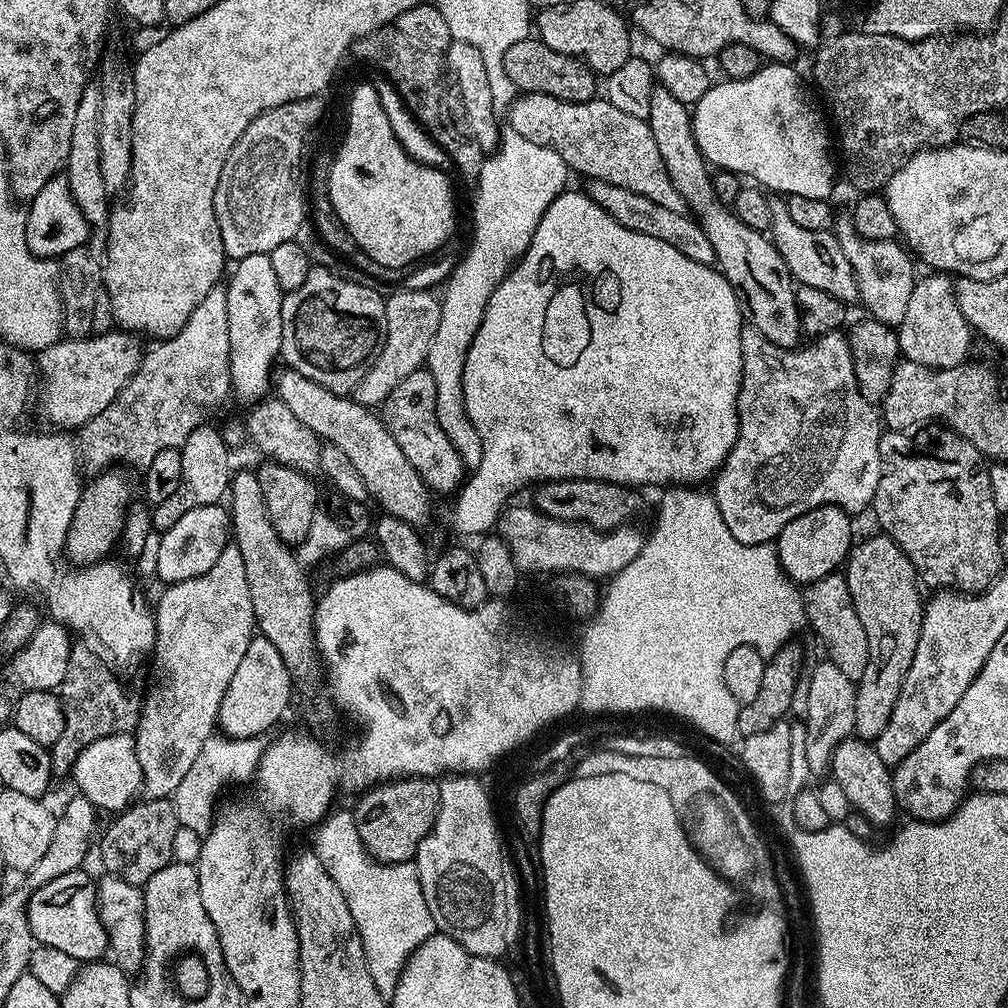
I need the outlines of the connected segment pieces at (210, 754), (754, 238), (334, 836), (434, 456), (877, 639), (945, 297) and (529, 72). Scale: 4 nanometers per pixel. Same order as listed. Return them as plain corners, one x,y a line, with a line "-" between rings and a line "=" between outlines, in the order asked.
213,734
202,742
198,758
190,765
190,771
178,782
178,790
171,794
174,814
181,828
194,830
194,834
205,837
212,831
214,811
212,812
212,795
223,786
224,780
240,780
244,775
255,773
266,747
265,741
258,736
231,739
223,734
=
653,87
647,121
650,134
654,134
658,154
662,154
666,174
670,174
670,182
678,190
685,205
689,209
692,207
691,215
698,221
706,238
710,238
710,246
714,246
716,255
715,267
730,282
751,327
766,334
766,338
778,346
796,348
802,340
800,311
796,305
797,285
771,239
765,233
750,230
750,226
738,219
731,207
721,204
714,194
710,164
696,144
689,105
678,102
678,98
672,97
665,88
=
351,811
329,812
319,824
315,825
314,832
316,837
313,838
311,847
316,853
318,862
322,862
322,867
326,869
326,874
334,878
334,886
342,890
342,898
346,898
346,906
350,906
350,918
354,918
356,933
364,944
370,978
374,978
374,986
378,986
378,990
385,998
391,998
398,986
400,971
407,963
408,957
419,944
426,942
426,938
430,938
437,931
434,918
426,906
426,898
422,894
420,880
414,874
400,876
401,865
381,864
380,861
373,860
364,851
364,843
360,841
356,821
=
427,367
414,370
414,374
406,374
406,378
402,378
402,382
398,382
394,390
390,390
382,405
382,419
394,442
398,442
402,454
410,458
410,466
418,470
433,493
455,493
463,485
466,469
452,449
450,438
446,438
446,434
442,434
442,428
438,426
434,378
428,373
=
875,535
866,537
861,544
859,541
846,561
850,598
854,602
854,610
858,610
858,619
861,620
862,626
866,626
866,642
870,646
870,658
866,658
866,670
862,678
855,681
854,732
859,739
869,742
874,742
878,734
886,730
886,722
890,722
890,710
894,710
894,702
898,702
898,694
902,690
906,670
910,670
914,650
918,650
918,634
922,630
925,606
925,601
922,596
920,600
920,592
916,589
918,577
910,558
904,556
902,549
890,536
=
944,274
928,275
932,276
921,275
917,279
910,303
906,305
906,318
902,318
898,325
896,337
900,343
900,355
927,368
961,367
969,359
973,329
958,306
953,281
=
539,38
516,40
504,55
506,78
521,93
545,92
559,100
584,102
593,99
598,92
598,76
583,60
577,56
558,54
558,50
550,50

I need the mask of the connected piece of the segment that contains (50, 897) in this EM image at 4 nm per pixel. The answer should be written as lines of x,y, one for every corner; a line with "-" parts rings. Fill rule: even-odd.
77,870
35,889
27,897
33,941
37,945
54,946
54,950
62,950
78,962
99,961
103,957
100,955
108,952
108,935
96,905
96,886
95,879
91,880
84,870

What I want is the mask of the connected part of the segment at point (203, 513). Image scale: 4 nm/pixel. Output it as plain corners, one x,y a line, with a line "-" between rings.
223,505
198,506
189,513
182,514
178,521
159,537
154,564
162,584
177,584
210,570
222,554
222,550
228,546
230,531
230,514

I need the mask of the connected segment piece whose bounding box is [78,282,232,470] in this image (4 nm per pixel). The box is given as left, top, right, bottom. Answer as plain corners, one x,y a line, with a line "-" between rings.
218,282
210,290
210,294
206,294
206,298
202,298
202,302
198,302
198,306
194,306
194,314
190,314
190,318
182,326
182,330
175,332
173,336
161,339
157,348
152,348
143,353
140,361
140,368
126,382
126,386
114,398
114,402
110,402
110,406
106,406
106,410
102,410
102,414
98,414
94,418
90,418
90,422
86,422
78,430
78,452
82,457
82,464
85,469
96,468
92,470
108,470
113,466
124,466
120,464
129,464
132,468
143,470
147,468
150,462
154,462
154,454
159,454
161,450
170,450
171,448
181,448
186,442
186,438
190,436
190,430
194,430
199,424
205,423
209,419
208,415
223,402
232,392
232,379
230,378
230,314
228,313
228,289
223,283

